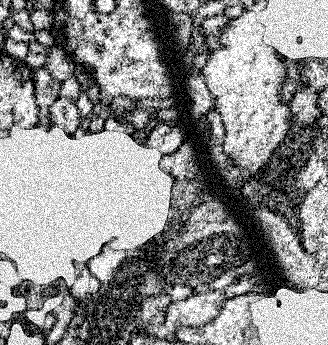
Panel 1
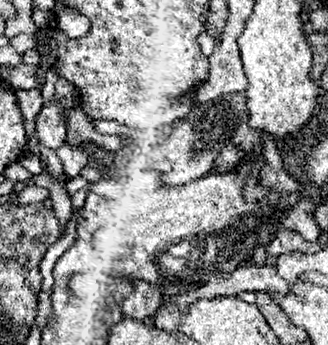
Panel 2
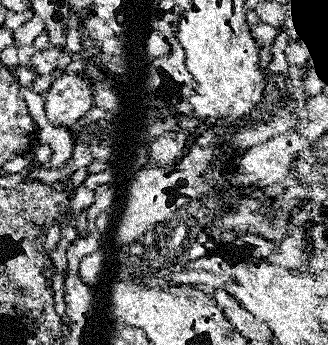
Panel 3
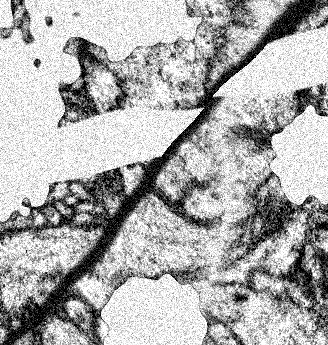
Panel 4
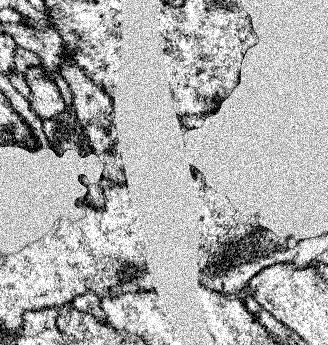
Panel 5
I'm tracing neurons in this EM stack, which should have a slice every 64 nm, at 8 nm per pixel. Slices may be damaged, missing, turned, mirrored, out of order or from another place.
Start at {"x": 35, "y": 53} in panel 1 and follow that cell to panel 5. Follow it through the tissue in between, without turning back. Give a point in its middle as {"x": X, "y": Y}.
{"x": 25, "y": 59}

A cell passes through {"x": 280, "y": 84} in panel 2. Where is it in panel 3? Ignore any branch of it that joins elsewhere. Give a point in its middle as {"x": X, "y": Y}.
{"x": 216, "y": 35}

